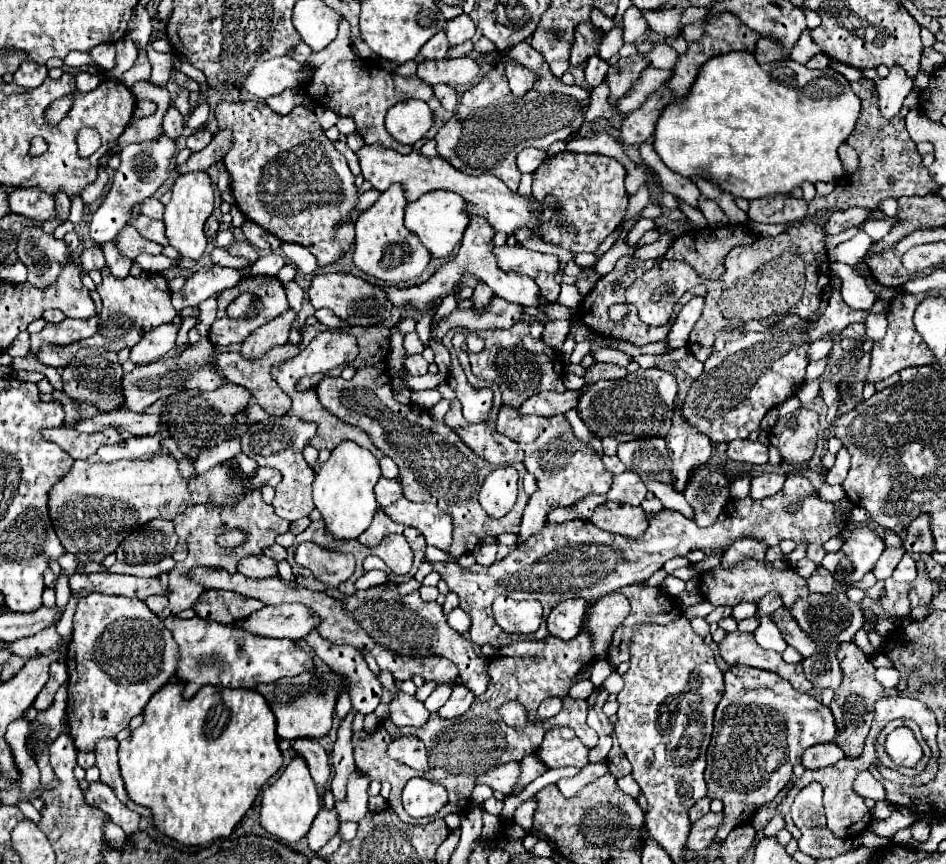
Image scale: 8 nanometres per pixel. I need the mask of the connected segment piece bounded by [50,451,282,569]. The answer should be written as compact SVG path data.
M158 451L158 453L154 453L150 459L136 459L136 461L116 461L116 463L94 463L94 465L90 465L88 461L74 461L74 465L72 465L72 469L62 477L62 481L58 481L54 487L52 487L52 491L50 491L50 515L52 515L52 523L54 523L54 529L56 531L56 535L58 535L58 539L60 539L60 543L62 543L62 547L68 551L68 553L72 553L72 555L76 555L79 560L78 569L83 569L88 563L92 563L92 561L96 561L96 563L102 563L104 561L104 557L106 555L110 555L110 553L114 553L116 551L116 547L122 543L122 539L128 535L128 533L132 533L132 529L134 527L138 527L138 525L144 525L146 521L152 521L152 519L174 519L180 511L184 511L186 507L190 507L190 505L214 505L214 507L226 507L226 505L232 505L232 503L236 503L238 499L242 499L244 495L246 495L246 491L248 489L260 489L260 487L264 487L264 485L272 485L272 487L276 487L278 483L282 481L282 475L276 471L276 469L268 469L268 467L258 467L256 469L256 473L254 475L244 475L242 471L238 471L238 469L232 469L230 467L230 463L218 463L218 465L214 465L212 469L208 469L208 471L204 471L204 473L194 473L190 479L184 479L180 473L178 473L178 461L176 461L176 457L172 455L172 453L162 453L162 451Z

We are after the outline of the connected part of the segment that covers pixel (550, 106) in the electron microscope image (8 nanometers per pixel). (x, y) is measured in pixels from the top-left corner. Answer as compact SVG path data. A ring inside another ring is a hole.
M528 43L512 47L508 57L526 65L536 75L534 87L526 91L524 97L514 97L508 87L504 67L496 65L494 71L486 73L482 81L472 85L472 89L462 95L460 107L454 111L452 119L436 133L436 143L438 155L452 167L462 169L468 175L492 173L516 191L522 177L520 169L516 169L518 153L524 147L548 149L550 143L566 141L570 135L578 133L590 103L590 91L578 85L564 85L548 71L548 63L542 53L532 49Z

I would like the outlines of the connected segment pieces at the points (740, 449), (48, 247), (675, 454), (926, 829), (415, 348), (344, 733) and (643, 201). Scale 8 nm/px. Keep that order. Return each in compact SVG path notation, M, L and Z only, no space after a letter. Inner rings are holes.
M750 439L730 441L726 453L728 459L742 461L742 463L754 463L754 465L768 463L768 447L760 441L750 441Z
M40 225L26 229L22 237L18 237L16 251L20 255L20 261L28 267L28 283L38 289L54 285L62 267L72 261L66 243L54 239L52 235L46 235Z
M676 407L666 443L672 459L674 489L682 491L686 487L690 471L710 459L710 439L698 433L698 429L694 429L694 425L688 421L682 421L682 409Z
M918 819L918 821L912 825L912 837L914 837L914 841L918 841L918 843L928 841L928 837L930 837L930 823L928 823L926 819Z
M408 333L404 337L404 349L406 349L406 355L414 355L414 353L422 353L424 345L420 343L420 339L418 339L416 333Z
M354 709L348 713L348 717L340 723L338 727L338 739L334 743L334 751L332 751L332 767L334 767L334 779L332 779L332 793L336 797L336 801L346 797L346 781L350 777L350 773L356 771L354 767L354 757L352 757L352 743L350 743L350 723L354 719Z
M640 189L638 193L634 193L632 195L632 201L628 205L628 217L636 215L638 211L642 211L648 203L650 203L650 191L648 189Z

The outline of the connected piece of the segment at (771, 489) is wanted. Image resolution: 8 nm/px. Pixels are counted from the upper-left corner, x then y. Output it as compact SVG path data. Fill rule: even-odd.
M764 473L764 475L758 475L758 477L752 477L752 491L750 491L750 497L754 499L764 499L764 497L770 497L774 493L778 493L784 485L784 475L780 473Z

